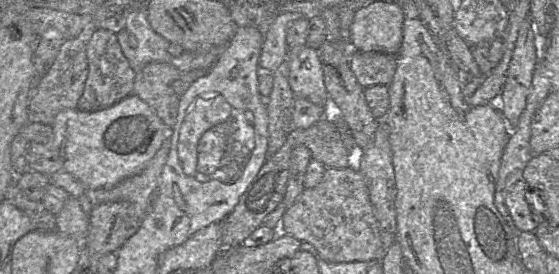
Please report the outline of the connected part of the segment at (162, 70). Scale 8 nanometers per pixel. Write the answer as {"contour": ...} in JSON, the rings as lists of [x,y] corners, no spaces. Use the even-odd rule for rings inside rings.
{"contour":[[[150,62],[135,75],[133,94],[148,104],[172,130],[176,123],[180,97],[172,88],[172,82],[193,83],[205,76],[210,68],[180,71],[170,63]]]}

